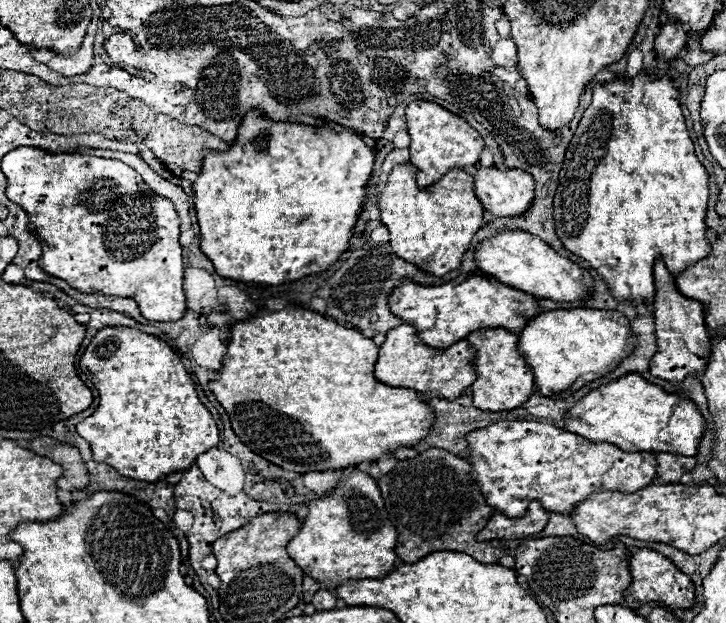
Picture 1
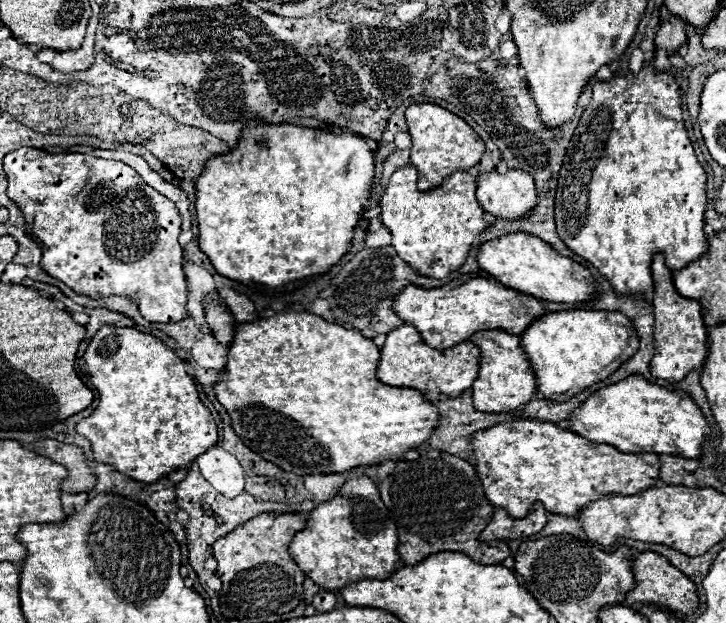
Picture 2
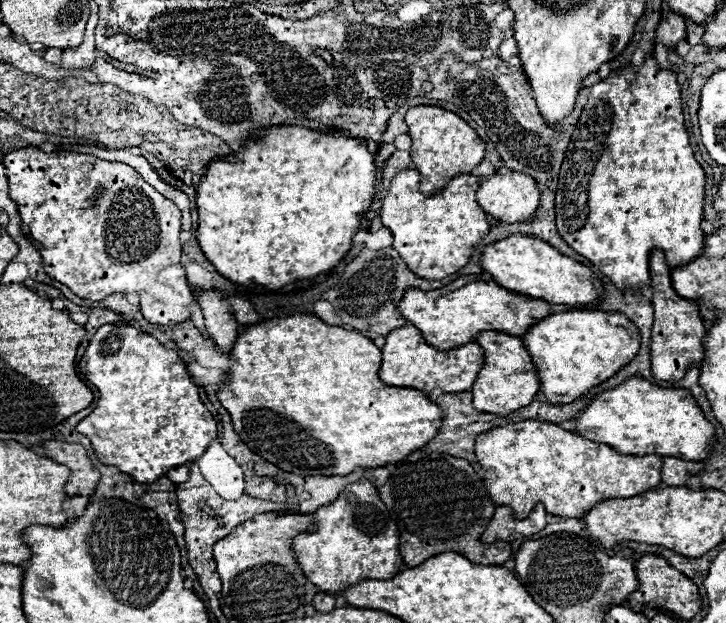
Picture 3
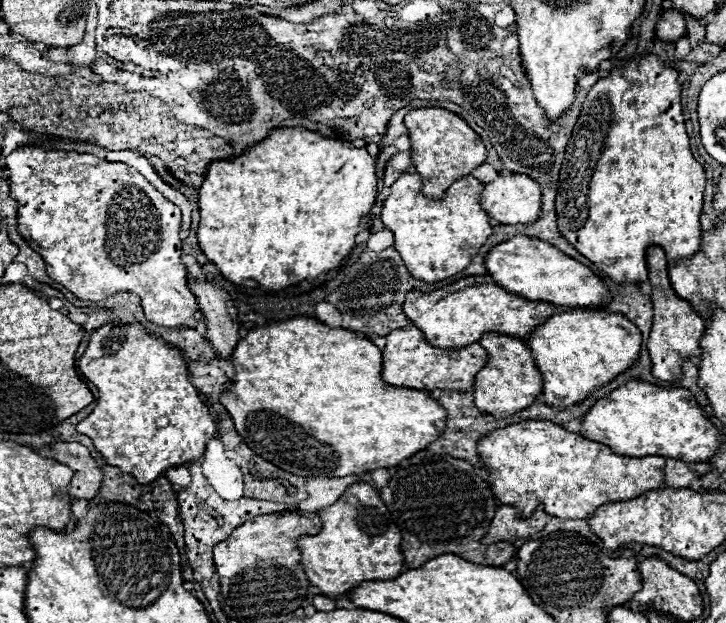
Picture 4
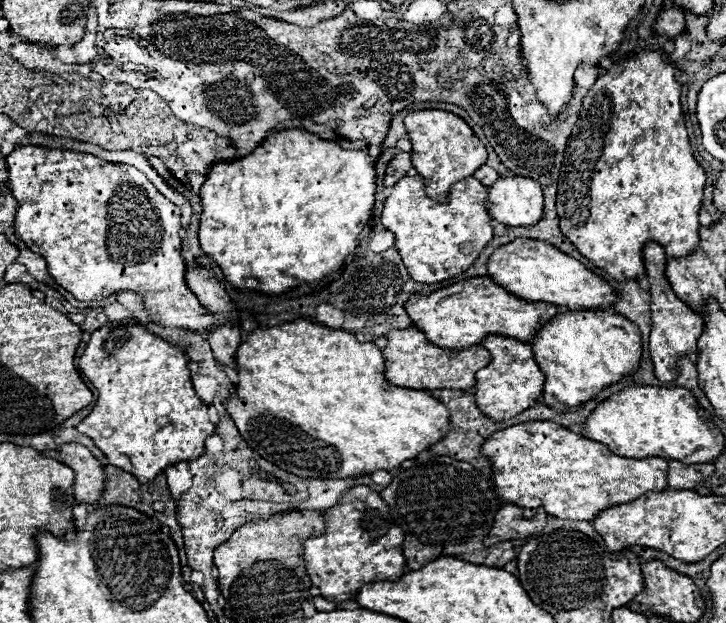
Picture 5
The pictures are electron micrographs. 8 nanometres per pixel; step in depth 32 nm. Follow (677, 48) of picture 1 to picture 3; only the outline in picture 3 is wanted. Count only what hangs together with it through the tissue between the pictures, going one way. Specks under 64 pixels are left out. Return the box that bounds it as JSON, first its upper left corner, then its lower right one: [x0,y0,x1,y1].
[656,14,686,48]

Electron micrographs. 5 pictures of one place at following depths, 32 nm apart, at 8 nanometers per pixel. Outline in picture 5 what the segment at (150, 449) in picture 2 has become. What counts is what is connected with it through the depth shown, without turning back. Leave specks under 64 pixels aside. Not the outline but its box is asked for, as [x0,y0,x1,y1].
[76,320,216,484]

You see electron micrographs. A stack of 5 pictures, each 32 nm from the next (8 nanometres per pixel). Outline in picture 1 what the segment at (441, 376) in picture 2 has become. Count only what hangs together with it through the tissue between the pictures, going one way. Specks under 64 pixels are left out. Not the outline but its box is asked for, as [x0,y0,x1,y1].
[374,324,476,400]

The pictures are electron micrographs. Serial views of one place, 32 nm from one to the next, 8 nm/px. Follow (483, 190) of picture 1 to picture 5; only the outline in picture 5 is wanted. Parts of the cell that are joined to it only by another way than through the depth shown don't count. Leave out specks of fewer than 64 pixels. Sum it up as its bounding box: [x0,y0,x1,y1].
[486,176,544,226]

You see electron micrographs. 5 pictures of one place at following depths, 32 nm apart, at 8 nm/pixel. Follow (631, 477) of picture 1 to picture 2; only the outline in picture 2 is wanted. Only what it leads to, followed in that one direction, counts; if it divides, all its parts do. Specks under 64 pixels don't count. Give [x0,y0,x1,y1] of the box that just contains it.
[470,420,658,518]

